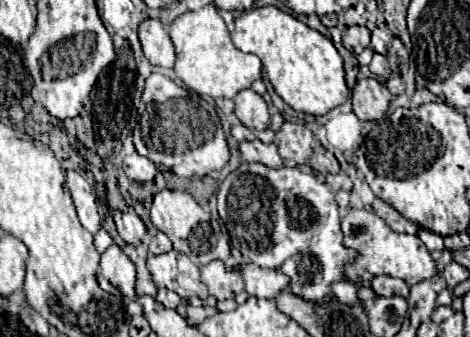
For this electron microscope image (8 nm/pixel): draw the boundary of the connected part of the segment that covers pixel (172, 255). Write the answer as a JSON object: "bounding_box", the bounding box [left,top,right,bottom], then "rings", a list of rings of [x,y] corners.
{"bounding_box":[148,250,208,300],"rings":[[[170,250],[166,254],[150,254],[148,256],[148,270],[156,282],[156,286],[164,286],[174,290],[182,300],[192,296],[208,298],[208,290],[200,280],[200,266],[196,266],[188,256],[182,252]]]}

